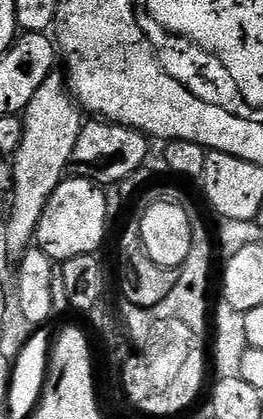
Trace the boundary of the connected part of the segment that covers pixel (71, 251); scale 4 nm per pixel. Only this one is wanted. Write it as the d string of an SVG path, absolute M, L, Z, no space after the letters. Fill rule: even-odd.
M66 178L51 194L47 202L47 210L43 210L43 218L39 218L39 226L35 237L36 247L43 250L53 261L66 261L80 256L91 256L100 253L101 243L105 240L105 227L109 224L109 200L105 197L106 189L92 180Z

